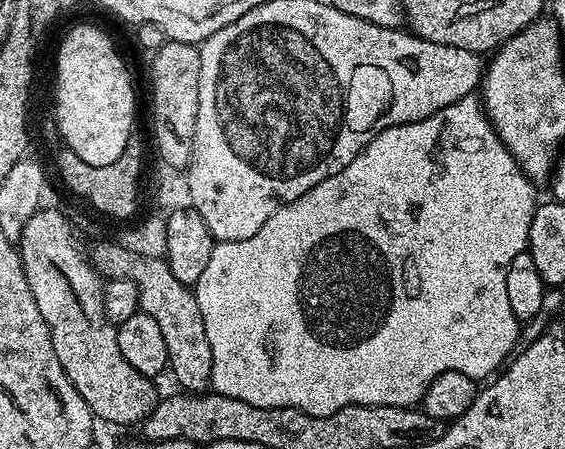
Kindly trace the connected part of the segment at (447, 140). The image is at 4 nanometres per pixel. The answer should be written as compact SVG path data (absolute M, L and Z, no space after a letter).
M469 96L450 104L450 108L442 108L417 122L407 122L406 124L386 128L377 138L377 143L366 144L366 148L362 148L362 152L358 152L358 156L354 160L350 160L350 164L346 164L346 168L342 168L340 174L322 180L318 183L314 192L298 196L298 200L288 202L282 208L278 208L278 212L274 212L274 216L270 216L270 220L266 220L266 224L262 224L262 228L258 228L258 232L254 232L254 236L250 236L250 240L216 242L213 245L210 260L207 262L202 276L198 276L194 293L198 308L202 312L202 324L206 328L206 340L210 340L210 356L212 357L212 381L210 386L215 393L230 396L234 400L242 400L246 404L254 404L258 408L284 408L289 406L295 410L306 412L315 418L325 418L347 406L415 407L423 399L426 388L430 388L430 384L438 376L442 376L442 372L453 370L454 372L462 372L466 376L477 380L488 380L509 361L510 355L517 349L516 341L520 338L521 323L515 318L514 312L508 309L506 272L510 260L514 260L516 253L523 251L526 246L526 235L530 232L532 211L534 209L534 201L532 202L532 198L528 193L534 190L534 183L526 175L518 174L520 166L515 162L512 153L502 144L500 137L496 135L496 130L490 124L488 115L484 113L481 99L476 96Z

